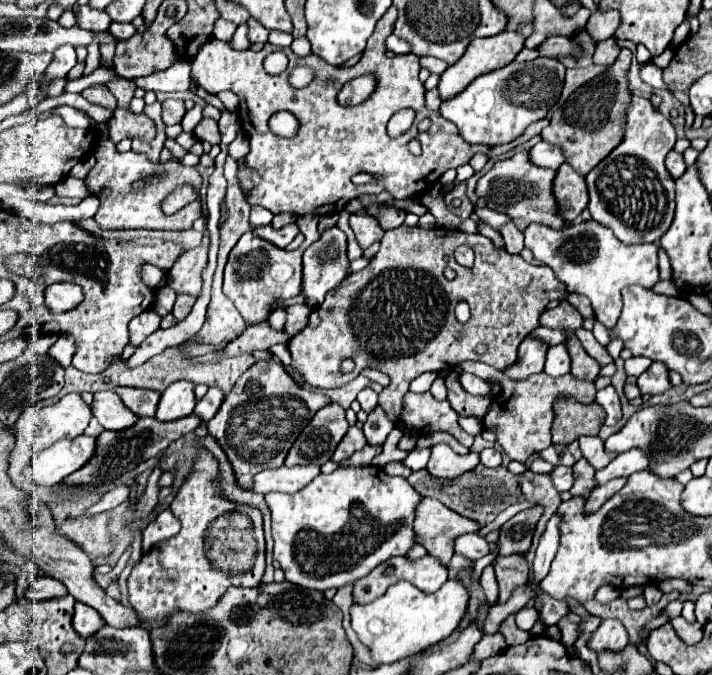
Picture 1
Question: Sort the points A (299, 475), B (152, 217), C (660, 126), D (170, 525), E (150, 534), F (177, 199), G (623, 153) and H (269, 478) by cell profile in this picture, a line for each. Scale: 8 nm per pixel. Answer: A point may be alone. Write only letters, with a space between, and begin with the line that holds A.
A H
B
C G
D E
F

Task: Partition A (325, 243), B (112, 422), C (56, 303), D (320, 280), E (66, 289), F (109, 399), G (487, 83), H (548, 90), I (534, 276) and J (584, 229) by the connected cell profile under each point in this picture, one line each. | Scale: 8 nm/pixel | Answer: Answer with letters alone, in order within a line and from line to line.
A D
B F
C E
G H
I
J

